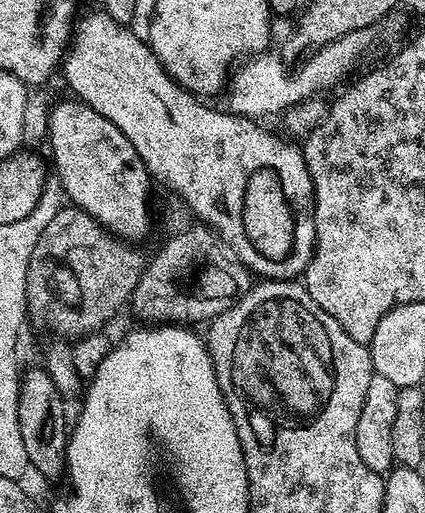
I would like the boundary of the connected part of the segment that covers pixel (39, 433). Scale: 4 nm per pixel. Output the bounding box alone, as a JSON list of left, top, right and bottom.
[18,367,68,477]

